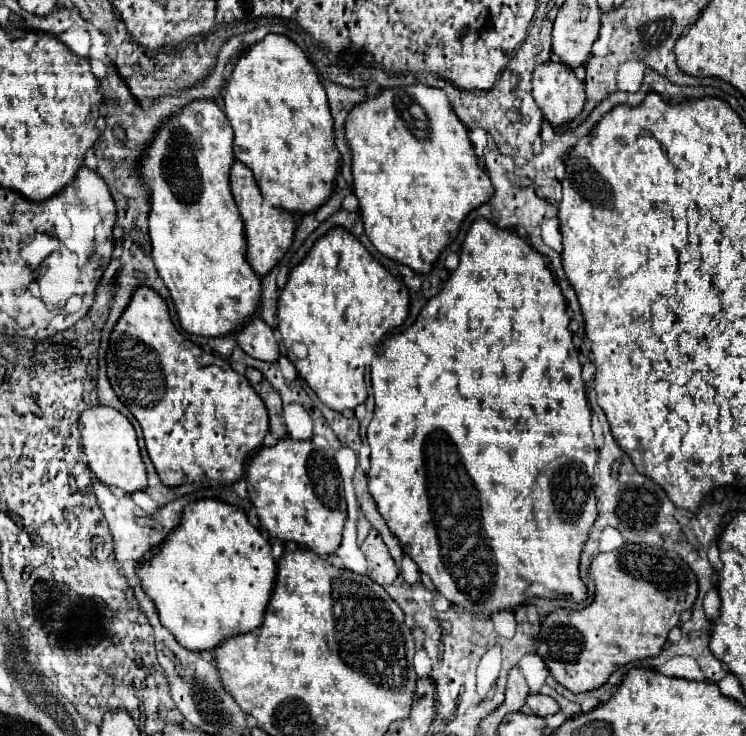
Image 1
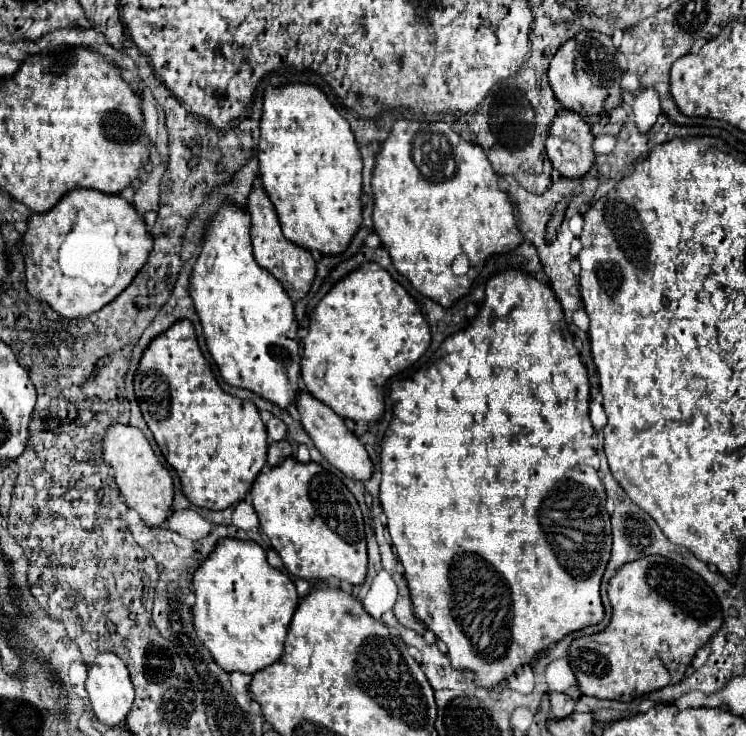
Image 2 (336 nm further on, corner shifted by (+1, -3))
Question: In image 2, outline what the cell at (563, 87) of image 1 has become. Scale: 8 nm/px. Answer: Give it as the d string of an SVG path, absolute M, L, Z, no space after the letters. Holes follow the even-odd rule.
M567 109L557 113L547 137L547 155L565 179L579 179L593 167L593 133L581 115Z

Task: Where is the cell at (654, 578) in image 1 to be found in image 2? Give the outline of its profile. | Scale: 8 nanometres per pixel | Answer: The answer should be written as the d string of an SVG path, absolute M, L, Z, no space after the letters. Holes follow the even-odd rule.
M651 555L639 561L625 563L607 585L607 595L613 607L611 623L605 631L589 637L575 639L569 649L569 663L585 695L597 699L615 699L631 703L655 689L675 685L683 679L685 669L691 665L695 653L711 641L723 625L723 613L717 595L703 581L701 575L661 555Z

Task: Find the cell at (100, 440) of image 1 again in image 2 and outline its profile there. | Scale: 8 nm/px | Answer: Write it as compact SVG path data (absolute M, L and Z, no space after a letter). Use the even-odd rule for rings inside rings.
M113 425L105 437L103 459L115 469L115 483L125 497L127 507L135 509L149 527L159 527L165 523L173 505L173 479L159 463L145 435L131 425Z

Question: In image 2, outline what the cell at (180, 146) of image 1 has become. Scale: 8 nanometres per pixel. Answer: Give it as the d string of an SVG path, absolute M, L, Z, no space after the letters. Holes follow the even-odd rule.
M225 203L213 217L191 275L191 297L201 317L207 347L225 383L249 389L283 411L301 393L301 347L293 301L253 257L249 215Z

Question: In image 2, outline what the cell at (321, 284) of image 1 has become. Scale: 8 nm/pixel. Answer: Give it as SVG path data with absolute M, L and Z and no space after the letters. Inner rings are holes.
M367 263L333 285L311 315L301 359L305 389L343 419L355 423L381 421L385 383L409 369L429 343L429 323L421 307L381 265ZM319 365L325 365L327 373Z

